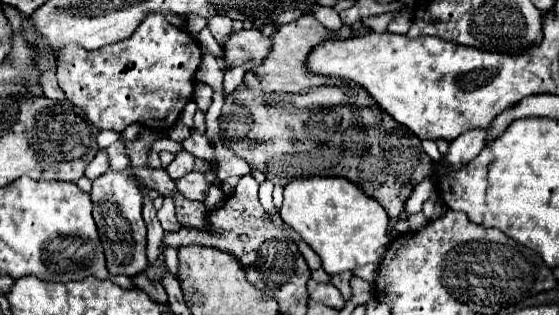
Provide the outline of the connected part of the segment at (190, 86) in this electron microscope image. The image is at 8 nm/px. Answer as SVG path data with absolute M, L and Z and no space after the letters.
M147 16L131 38L117 44L109 44L101 50L85 52L83 48L71 46L65 48L65 56L57 62L57 80L67 98L79 106L87 118L99 128L113 128L123 132L129 124L137 122L151 130L167 130L177 122L179 110L192 99L194 93L194 75L200 64L202 51L191 34L169 24L163 16Z

